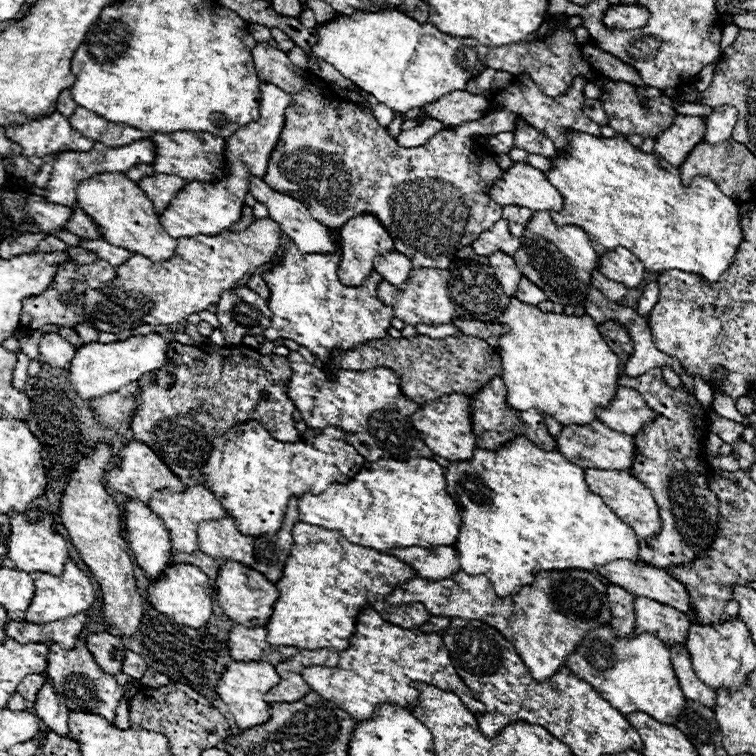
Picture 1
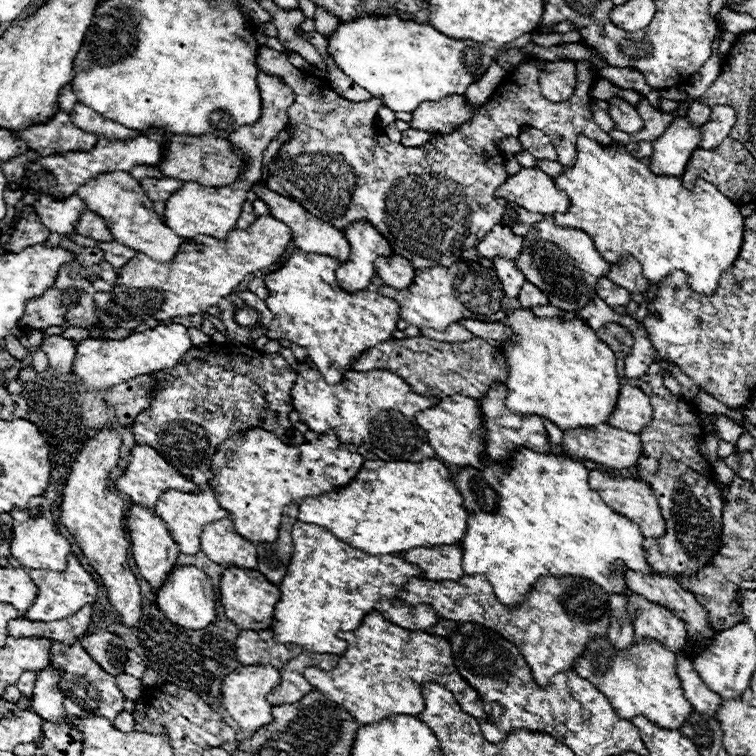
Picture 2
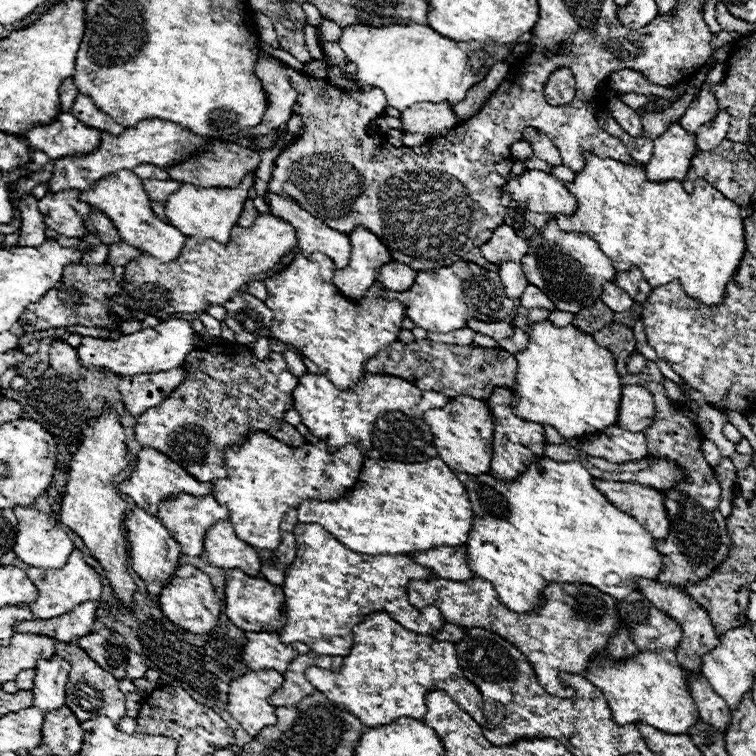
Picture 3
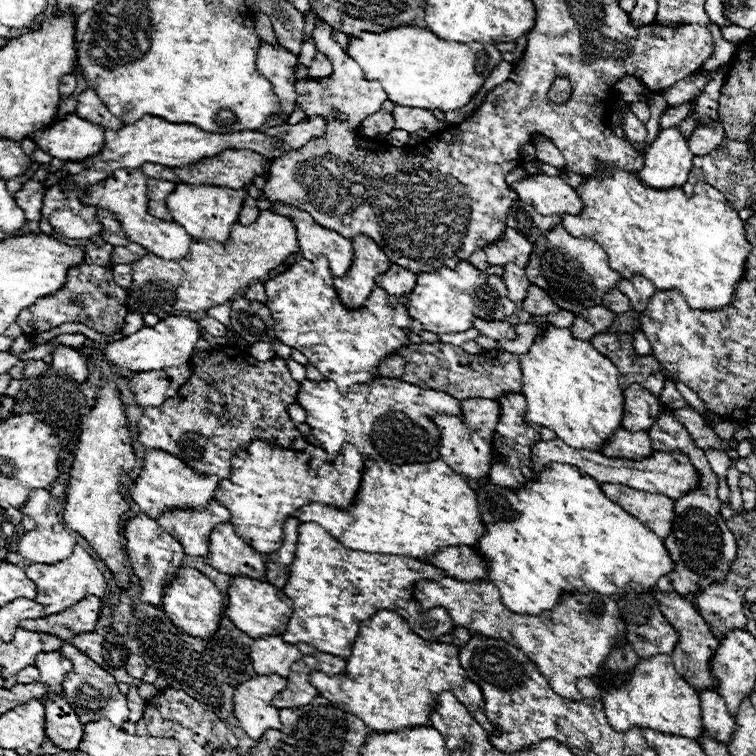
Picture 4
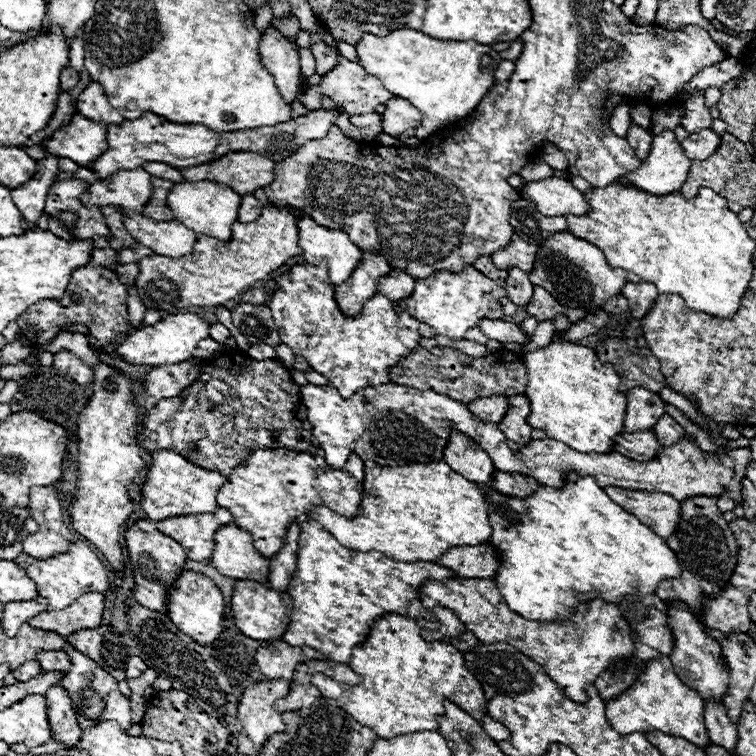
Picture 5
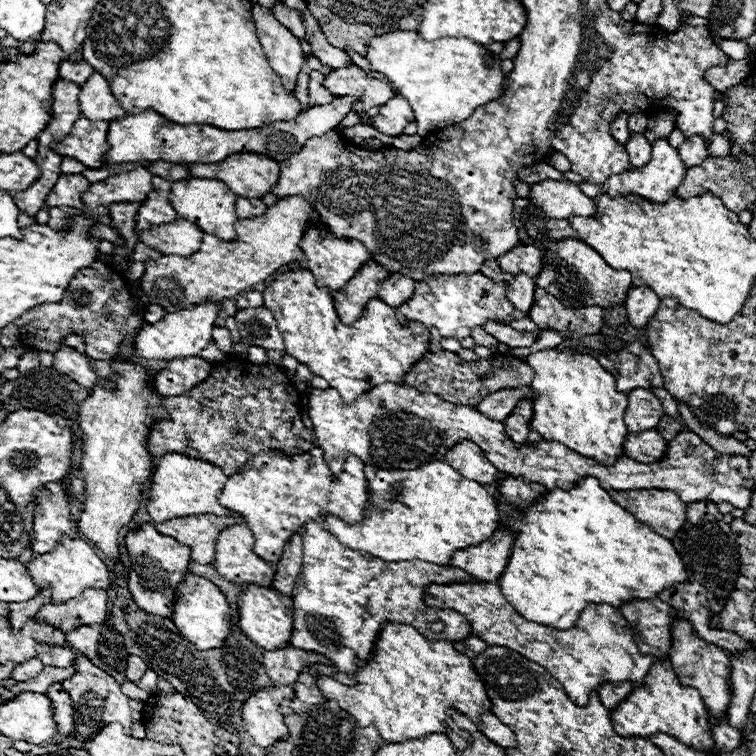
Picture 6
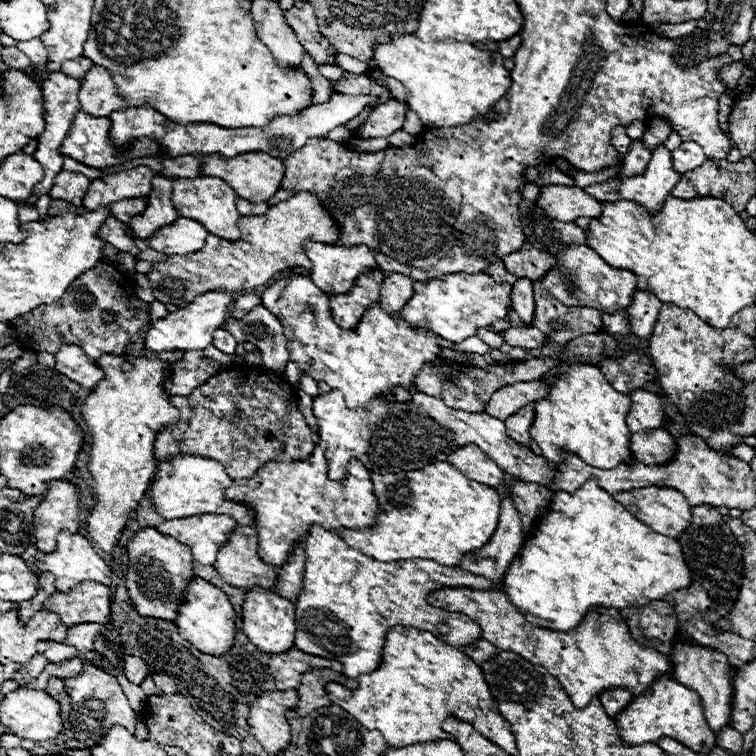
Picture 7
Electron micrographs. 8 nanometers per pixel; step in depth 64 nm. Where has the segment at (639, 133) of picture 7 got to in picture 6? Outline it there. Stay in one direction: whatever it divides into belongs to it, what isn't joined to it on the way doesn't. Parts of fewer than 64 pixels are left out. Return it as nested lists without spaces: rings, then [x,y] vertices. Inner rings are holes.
[[[644,112],[634,114],[628,119],[630,133],[644,133],[648,124],[648,116]]]

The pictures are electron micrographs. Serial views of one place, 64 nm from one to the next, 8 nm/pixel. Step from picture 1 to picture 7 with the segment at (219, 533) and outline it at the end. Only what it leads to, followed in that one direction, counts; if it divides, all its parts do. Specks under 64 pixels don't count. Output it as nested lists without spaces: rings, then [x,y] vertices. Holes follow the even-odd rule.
[[[240,528],[232,534],[232,540],[220,548],[220,556],[214,564],[222,580],[236,588],[264,588],[272,590],[276,586],[274,566],[262,562],[258,556],[258,536],[254,528]]]

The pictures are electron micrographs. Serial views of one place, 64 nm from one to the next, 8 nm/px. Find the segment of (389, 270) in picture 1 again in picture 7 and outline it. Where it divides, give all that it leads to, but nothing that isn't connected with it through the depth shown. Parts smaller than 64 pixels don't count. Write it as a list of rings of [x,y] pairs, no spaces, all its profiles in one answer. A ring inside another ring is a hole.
[[[390,274],[384,278],[384,284],[380,286],[380,306],[400,318],[400,310],[404,308],[404,304],[408,302],[408,298],[412,298],[414,290],[412,290],[412,280],[404,274]]]

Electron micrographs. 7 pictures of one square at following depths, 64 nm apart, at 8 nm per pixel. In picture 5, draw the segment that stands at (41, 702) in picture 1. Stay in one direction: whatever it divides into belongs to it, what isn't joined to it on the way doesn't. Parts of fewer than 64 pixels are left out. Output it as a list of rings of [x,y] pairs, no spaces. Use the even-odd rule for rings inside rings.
[[[40,650],[38,652],[38,662],[42,666],[42,670],[62,670],[62,672],[68,672],[70,670],[70,660],[68,660],[68,654],[64,650]]]

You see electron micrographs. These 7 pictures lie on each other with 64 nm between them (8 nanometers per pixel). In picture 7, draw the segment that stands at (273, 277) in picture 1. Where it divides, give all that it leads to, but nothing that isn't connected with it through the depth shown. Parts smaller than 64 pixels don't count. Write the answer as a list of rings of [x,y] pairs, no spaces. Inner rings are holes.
[[[288,276],[274,282],[262,292],[262,306],[284,326],[290,360],[316,382],[326,382],[332,390],[340,390],[350,410],[366,408],[370,400],[380,398],[382,394],[390,402],[410,400],[410,388],[416,388],[414,378],[424,364],[432,364],[440,358],[454,362],[442,356],[440,340],[432,330],[404,322],[398,324],[398,320],[388,316],[380,304],[374,304],[354,330],[340,328],[332,320],[330,298],[320,292],[308,276]],[[392,388],[394,394],[386,394]]]

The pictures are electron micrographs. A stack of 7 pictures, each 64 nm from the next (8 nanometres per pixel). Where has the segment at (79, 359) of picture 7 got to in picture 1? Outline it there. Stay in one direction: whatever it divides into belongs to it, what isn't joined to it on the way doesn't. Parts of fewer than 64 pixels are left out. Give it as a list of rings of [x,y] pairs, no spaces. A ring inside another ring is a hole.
[[[44,334],[40,340],[40,360],[52,368],[66,370],[76,354],[76,348],[64,340],[60,334]]]

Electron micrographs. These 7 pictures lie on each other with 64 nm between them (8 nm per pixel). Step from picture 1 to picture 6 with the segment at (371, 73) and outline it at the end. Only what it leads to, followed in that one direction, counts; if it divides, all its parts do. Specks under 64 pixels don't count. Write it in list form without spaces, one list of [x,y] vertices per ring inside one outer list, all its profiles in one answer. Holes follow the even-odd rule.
[[[392,32],[392,36],[376,36],[368,46],[366,60],[372,64],[374,70],[388,76],[400,94],[408,100],[410,108],[414,110],[418,126],[417,134],[424,137],[428,132],[458,124],[466,120],[478,106],[484,106],[502,96],[506,90],[506,76],[500,68],[500,54],[490,52],[470,40],[464,38],[440,38],[440,40],[422,40],[418,32]]]

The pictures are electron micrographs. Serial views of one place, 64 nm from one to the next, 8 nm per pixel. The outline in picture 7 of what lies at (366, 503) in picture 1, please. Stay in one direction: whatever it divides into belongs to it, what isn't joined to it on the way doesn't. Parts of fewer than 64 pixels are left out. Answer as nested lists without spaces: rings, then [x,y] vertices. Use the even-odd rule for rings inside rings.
[[[450,462],[430,464],[424,472],[392,476],[370,472],[370,478],[380,504],[378,524],[368,530],[342,530],[338,534],[352,548],[378,562],[422,558],[456,568],[466,554],[480,550],[498,526],[500,494],[486,484],[468,480]]]

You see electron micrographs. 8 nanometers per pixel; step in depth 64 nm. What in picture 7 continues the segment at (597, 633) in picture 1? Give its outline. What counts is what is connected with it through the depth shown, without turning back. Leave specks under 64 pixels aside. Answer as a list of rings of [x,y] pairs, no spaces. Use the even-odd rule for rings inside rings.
[[[662,676],[660,680],[652,682],[652,686],[644,696],[634,698],[632,704],[628,704],[628,708],[616,718],[616,724],[620,740],[628,746],[640,746],[648,742],[656,744],[664,736],[680,740],[680,744],[700,754],[708,754],[716,746],[716,736],[706,724],[698,694],[694,690],[684,688],[682,684],[678,684],[668,676]]]

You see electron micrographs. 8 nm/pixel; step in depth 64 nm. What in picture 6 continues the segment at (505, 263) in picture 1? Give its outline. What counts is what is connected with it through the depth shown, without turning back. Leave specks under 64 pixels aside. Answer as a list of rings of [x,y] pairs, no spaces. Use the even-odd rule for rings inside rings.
[[[516,274],[514,282],[508,284],[508,300],[516,310],[524,312],[526,316],[534,304],[534,288],[536,288],[534,280],[524,274]]]

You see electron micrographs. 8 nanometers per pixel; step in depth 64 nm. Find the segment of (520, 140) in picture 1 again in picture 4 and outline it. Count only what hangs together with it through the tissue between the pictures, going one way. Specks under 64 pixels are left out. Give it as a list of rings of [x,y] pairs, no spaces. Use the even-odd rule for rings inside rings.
[[[538,136],[534,140],[534,148],[536,148],[536,160],[544,162],[544,164],[550,164],[554,168],[566,168],[566,162],[564,162],[564,156],[560,154],[560,150],[544,136]]]

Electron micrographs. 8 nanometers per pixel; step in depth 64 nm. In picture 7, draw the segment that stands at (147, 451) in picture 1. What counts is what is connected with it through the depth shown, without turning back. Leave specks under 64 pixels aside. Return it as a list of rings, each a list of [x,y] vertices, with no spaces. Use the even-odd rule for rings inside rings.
[[[176,456],[168,462],[160,462],[152,480],[152,500],[158,512],[172,518],[188,518],[200,514],[226,514],[236,520],[240,526],[254,526],[256,514],[242,502],[226,500],[226,488],[232,484],[232,478],[226,474],[226,468],[218,460],[196,458],[196,456]]]

